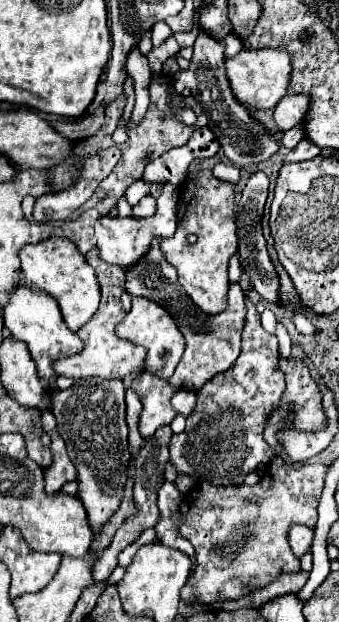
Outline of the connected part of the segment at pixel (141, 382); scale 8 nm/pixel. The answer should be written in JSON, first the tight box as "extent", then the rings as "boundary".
{"extent":[131,372,177,438],"boundary":[[[141,372],[133,380],[131,390],[139,396],[143,404],[143,414],[139,422],[139,432],[143,438],[149,438],[161,426],[169,426],[177,416],[175,408],[171,406],[171,396],[177,392],[177,388],[171,386],[167,380],[151,372]]]}

